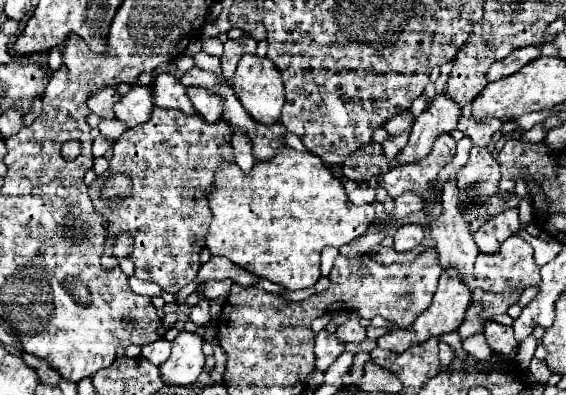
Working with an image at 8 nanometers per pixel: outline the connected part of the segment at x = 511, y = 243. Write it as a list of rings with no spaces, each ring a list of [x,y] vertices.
[[[511,236],[503,242],[499,253],[495,255],[483,255],[479,253],[475,269],[471,273],[465,273],[463,269],[455,269],[455,267],[447,267],[447,273],[451,277],[459,277],[471,291],[475,289],[483,289],[483,291],[493,291],[493,293],[503,293],[507,287],[531,287],[531,285],[539,285],[541,277],[539,277],[539,267],[533,259],[533,247],[519,236]]]

